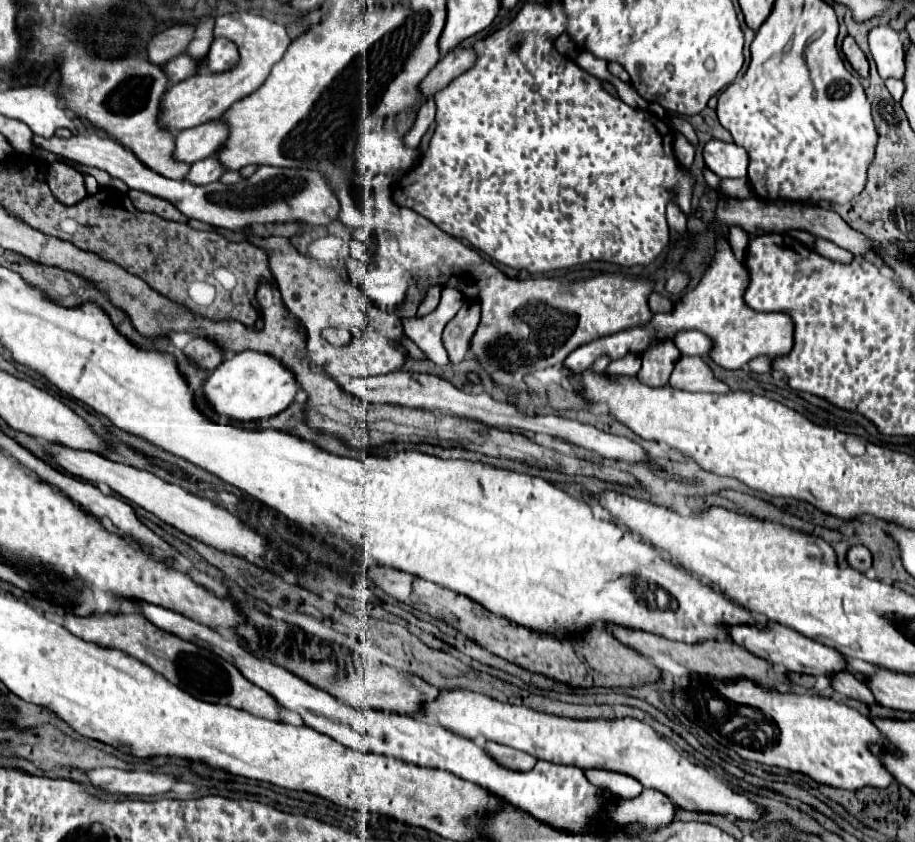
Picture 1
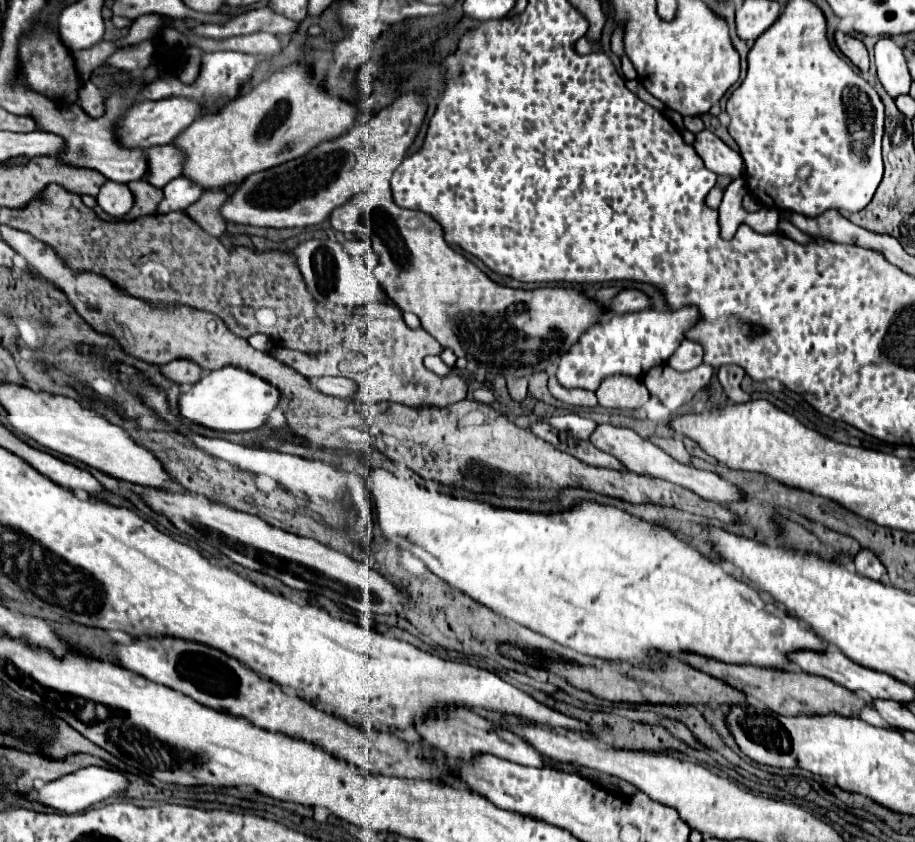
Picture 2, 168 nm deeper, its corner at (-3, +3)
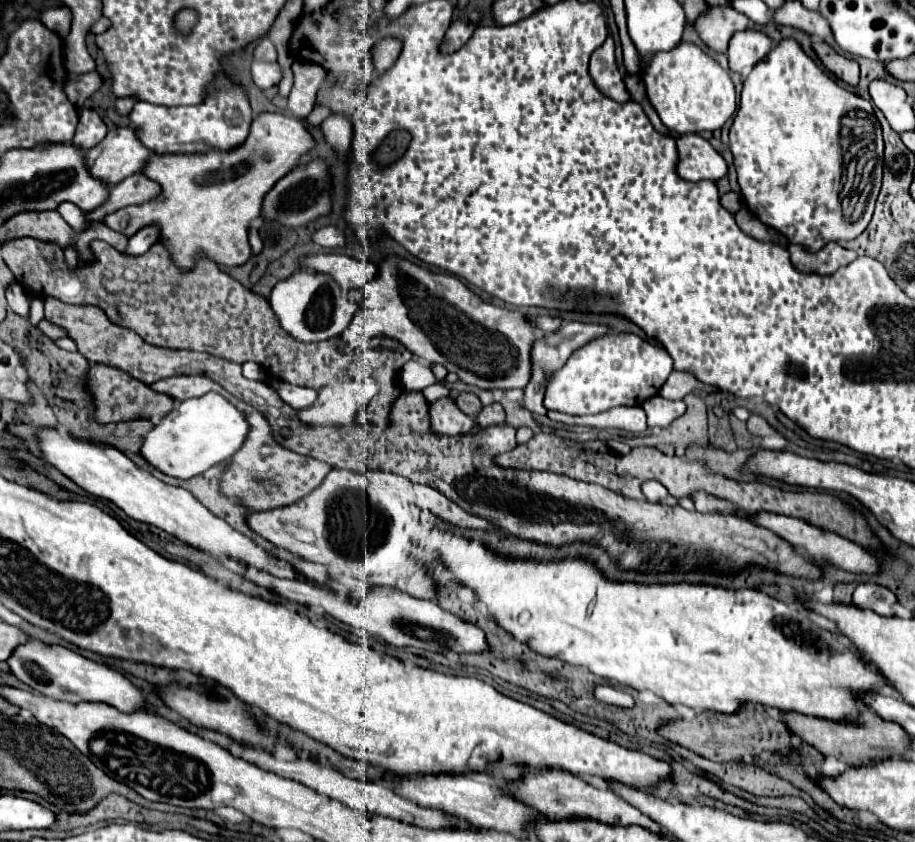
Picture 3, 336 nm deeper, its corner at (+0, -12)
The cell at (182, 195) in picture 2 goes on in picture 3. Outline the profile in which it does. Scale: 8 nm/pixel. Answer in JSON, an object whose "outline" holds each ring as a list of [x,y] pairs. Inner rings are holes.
{"outline":[[[147,225],[143,229],[139,229],[131,239],[129,239],[129,247],[127,247],[127,255],[141,255],[145,253],[157,239],[159,239],[161,231],[157,225]]]}

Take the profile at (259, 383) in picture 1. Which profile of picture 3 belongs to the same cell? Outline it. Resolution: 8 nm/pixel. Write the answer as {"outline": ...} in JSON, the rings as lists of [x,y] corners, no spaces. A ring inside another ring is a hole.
{"outline":[[[207,393],[203,397],[185,399],[173,407],[155,427],[147,433],[145,443],[141,447],[141,455],[159,471],[189,479],[211,465],[231,459],[249,435],[247,415],[237,409],[229,399],[219,393]]]}

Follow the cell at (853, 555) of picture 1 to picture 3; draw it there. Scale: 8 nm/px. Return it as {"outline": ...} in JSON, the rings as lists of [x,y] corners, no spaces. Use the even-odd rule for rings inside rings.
{"outline":[[[859,583],[853,593],[853,603],[861,609],[871,609],[879,615],[893,615],[891,605],[897,597],[883,585],[877,583]]]}

